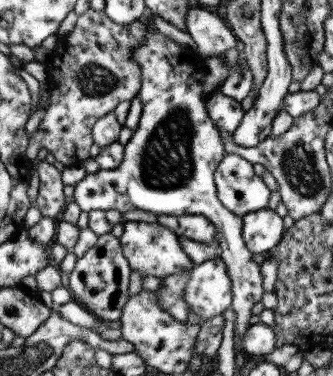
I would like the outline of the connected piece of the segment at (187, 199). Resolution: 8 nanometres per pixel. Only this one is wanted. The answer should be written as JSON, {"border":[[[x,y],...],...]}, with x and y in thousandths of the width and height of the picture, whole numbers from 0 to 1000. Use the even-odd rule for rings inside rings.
{"border":[[[462,69],[438,74],[432,112],[399,133],[402,160],[414,168],[423,221],[408,250],[423,282],[423,306],[414,330],[390,372],[369,386],[369,423],[348,449],[294,449],[282,463],[258,460],[255,468],[219,492],[216,527],[246,564],[270,559],[351,559],[378,564],[387,559],[423,559],[435,566],[505,569],[517,574],[544,569],[613,572],[649,612],[646,638],[658,657],[655,684],[673,699],[679,729],[694,758],[694,814],[706,835],[703,848],[703,926],[712,939],[739,944],[724,931],[724,894],[751,846],[751,819],[781,798],[790,779],[778,705],[757,694],[751,670],[724,633],[724,577],[703,574],[679,559],[649,521],[640,463],[649,439],[676,412],[670,362],[631,324],[619,298],[622,253],[607,247],[607,215],[613,213],[613,178],[607,157],[574,128],[529,117],[492,93],[474,88]]]}

